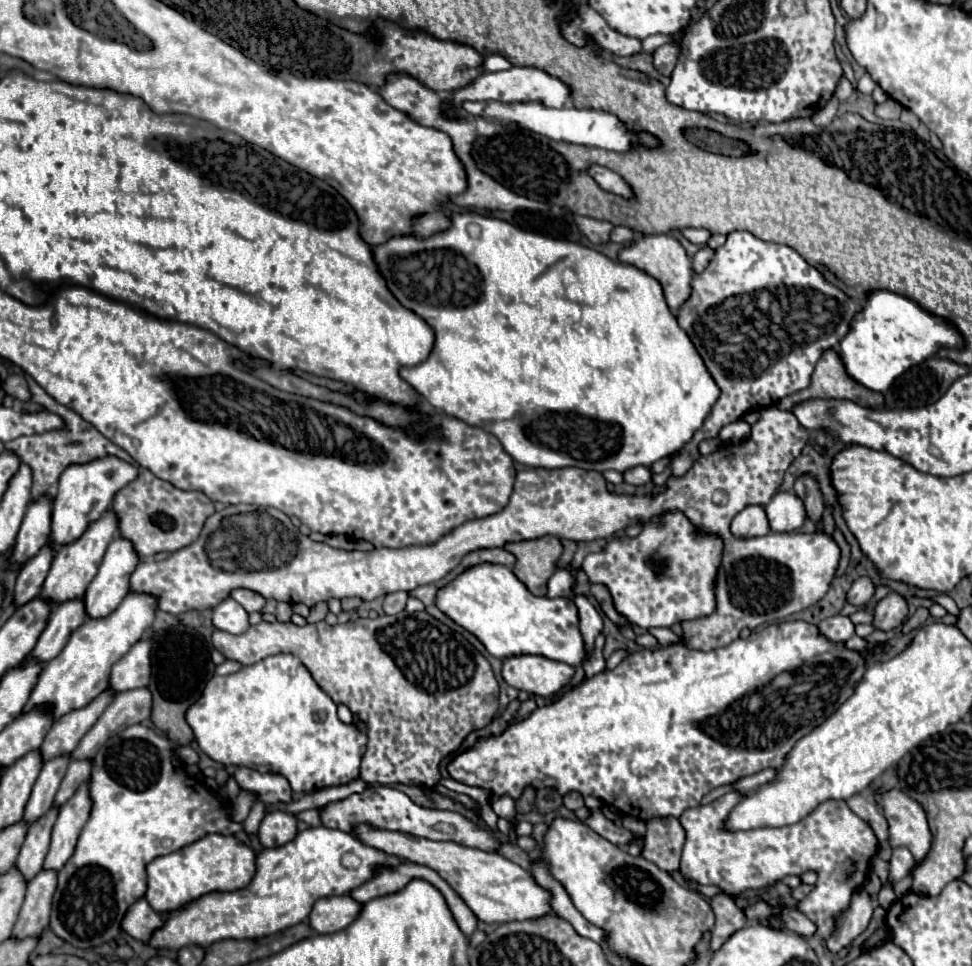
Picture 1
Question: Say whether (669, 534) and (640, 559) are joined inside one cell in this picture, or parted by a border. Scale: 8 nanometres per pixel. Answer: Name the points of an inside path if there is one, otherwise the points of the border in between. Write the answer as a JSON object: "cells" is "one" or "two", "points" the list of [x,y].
{"cells":"one","points":[[667,533]]}

